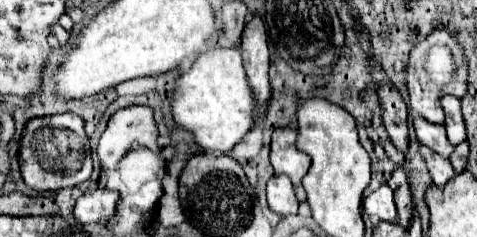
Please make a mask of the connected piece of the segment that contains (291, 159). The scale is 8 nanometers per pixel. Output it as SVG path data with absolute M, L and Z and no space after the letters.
M276 128L272 134L270 144L270 162L276 170L276 174L288 174L294 192L300 202L306 200L302 178L306 176L310 168L310 158L296 148L296 130L294 128Z

